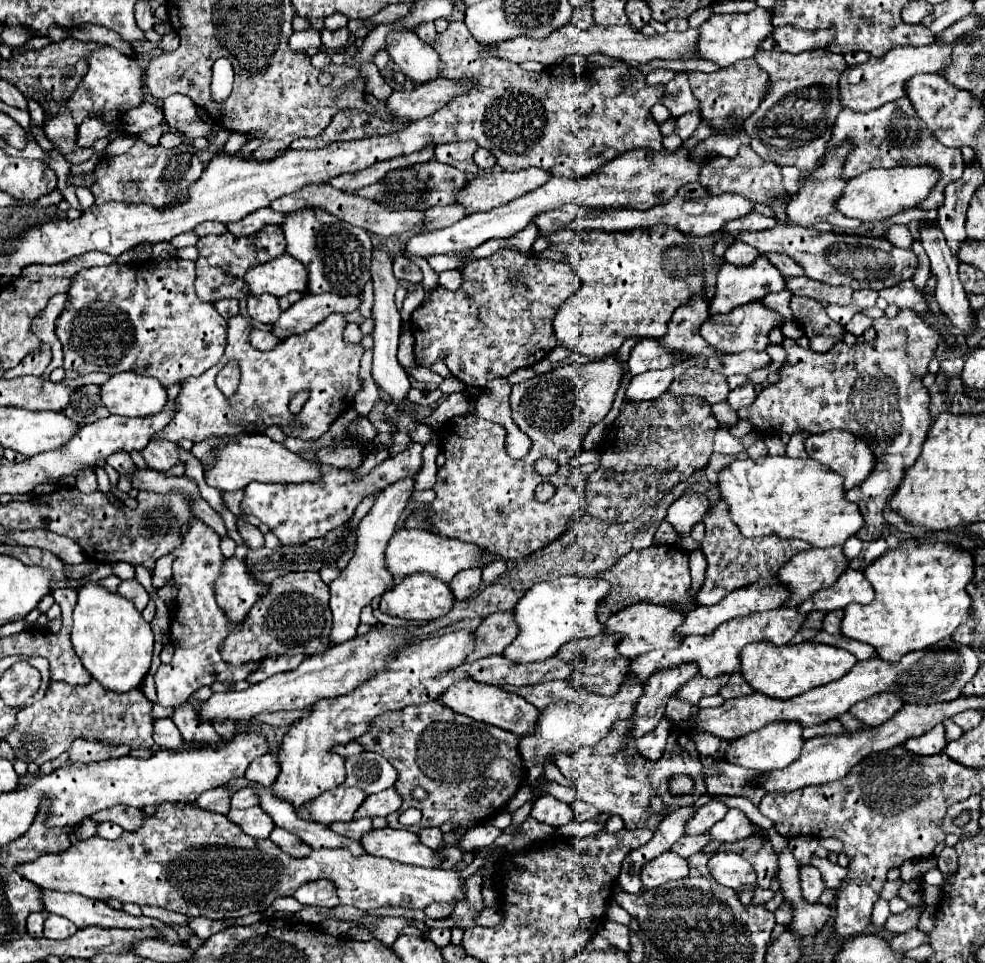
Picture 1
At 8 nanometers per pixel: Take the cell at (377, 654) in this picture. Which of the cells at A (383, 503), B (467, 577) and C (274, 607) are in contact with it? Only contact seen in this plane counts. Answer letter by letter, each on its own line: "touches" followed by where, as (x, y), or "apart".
A: touches (345, 642)
B: apart
C: touches (319, 653)

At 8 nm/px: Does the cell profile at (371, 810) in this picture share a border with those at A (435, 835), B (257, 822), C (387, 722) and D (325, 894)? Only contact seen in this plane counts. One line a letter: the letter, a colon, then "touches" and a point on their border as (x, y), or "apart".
A: apart
B: apart
C: touches (402, 801)
D: apart

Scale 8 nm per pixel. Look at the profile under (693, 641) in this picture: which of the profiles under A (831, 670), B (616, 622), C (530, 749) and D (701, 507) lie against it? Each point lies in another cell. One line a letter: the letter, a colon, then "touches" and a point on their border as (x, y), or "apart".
A: touches (757, 642)
B: touches (658, 648)
C: touches (635, 680)
D: apart

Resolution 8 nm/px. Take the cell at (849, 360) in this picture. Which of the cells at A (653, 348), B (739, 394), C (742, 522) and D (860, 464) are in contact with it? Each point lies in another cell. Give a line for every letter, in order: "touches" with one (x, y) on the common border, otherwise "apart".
A: apart
B: touches (750, 405)
C: touches (859, 511)
D: touches (846, 430)

